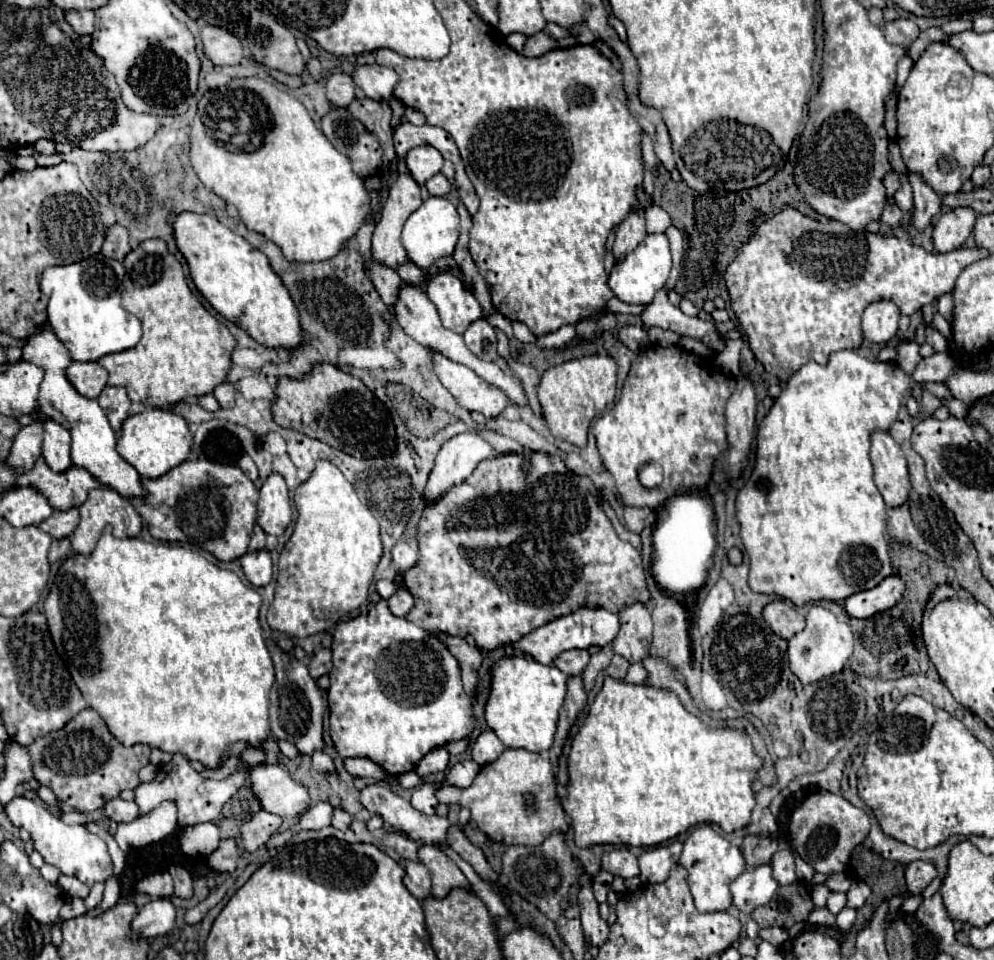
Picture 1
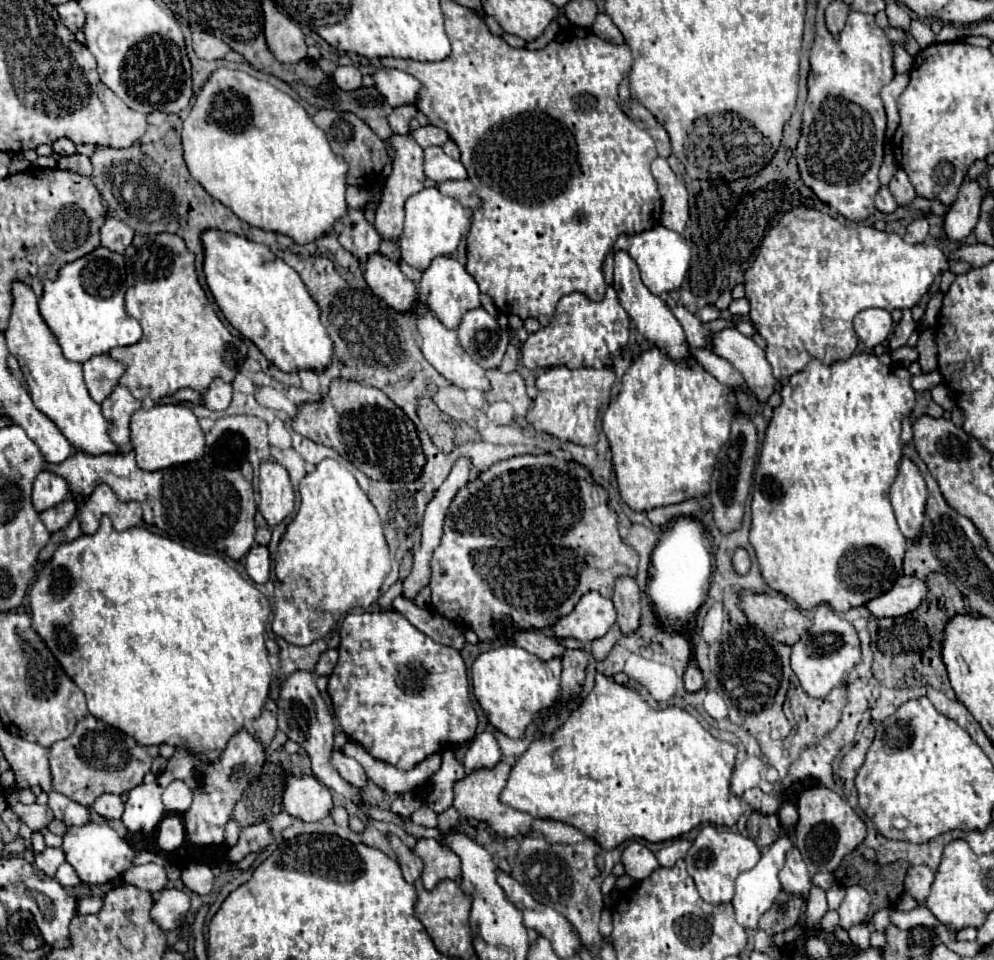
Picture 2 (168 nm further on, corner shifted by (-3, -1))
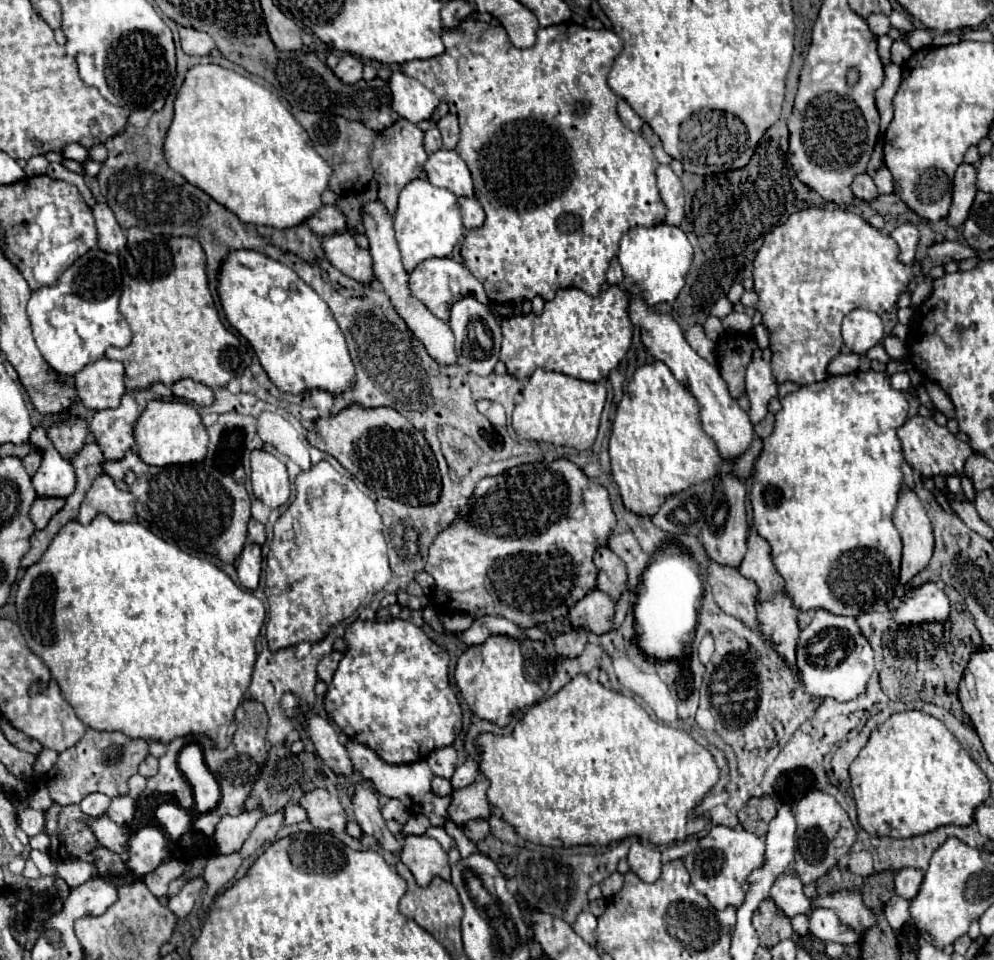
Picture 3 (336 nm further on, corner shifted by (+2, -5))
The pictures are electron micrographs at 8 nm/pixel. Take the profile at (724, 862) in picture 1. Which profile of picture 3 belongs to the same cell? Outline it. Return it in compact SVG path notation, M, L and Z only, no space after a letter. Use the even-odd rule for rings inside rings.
M713 826L711 832L699 840L699 846L685 858L693 886L697 886L697 890L701 890L701 894L705 894L717 910L725 910L727 906L741 906L745 900L745 880L755 868L761 868L763 862L765 840L743 828L727 826Z

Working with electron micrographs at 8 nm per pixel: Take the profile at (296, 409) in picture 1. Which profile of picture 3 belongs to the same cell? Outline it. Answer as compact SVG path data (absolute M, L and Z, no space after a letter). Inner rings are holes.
M351 406L327 420L317 420L307 436L309 444L331 454L359 482L375 494L409 506L435 504L441 496L441 474L425 436L393 408Z

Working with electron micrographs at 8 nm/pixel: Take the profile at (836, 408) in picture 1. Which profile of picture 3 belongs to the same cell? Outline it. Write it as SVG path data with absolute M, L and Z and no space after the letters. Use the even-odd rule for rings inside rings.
M875 370L853 372L845 376L827 376L821 382L803 386L797 392L791 392L781 398L781 410L775 414L775 430L769 438L765 438L763 452L755 462L755 482L751 488L751 504L753 504L753 524L757 532L771 544L773 564L779 570L779 574L785 578L787 592L801 612L807 612L811 608L823 608L831 614L859 616L867 606L877 602L889 602L893 598L893 590L899 576L899 564L901 564L901 538L893 524L893 510L897 506L899 492L903 488L903 474L901 474L903 456L901 456L901 444L895 432L897 428L905 424L907 410L909 410L909 404L903 392L891 388L889 374L887 372L879 374Z

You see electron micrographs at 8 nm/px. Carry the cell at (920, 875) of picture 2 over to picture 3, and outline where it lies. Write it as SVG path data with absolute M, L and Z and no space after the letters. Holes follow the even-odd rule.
M903 868L895 874L895 894L905 898L905 900L913 900L921 888L923 882L923 872L917 868Z

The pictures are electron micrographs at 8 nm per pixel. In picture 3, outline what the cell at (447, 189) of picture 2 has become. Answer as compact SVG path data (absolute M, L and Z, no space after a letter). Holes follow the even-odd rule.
M457 198L459 206L461 206L461 216L463 216L463 226L467 230L479 228L485 220L485 212L481 208L481 204L477 202L477 198Z

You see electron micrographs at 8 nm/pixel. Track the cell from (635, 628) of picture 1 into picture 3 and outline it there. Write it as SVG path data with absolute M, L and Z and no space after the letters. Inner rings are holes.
M601 546L593 560L597 566L597 588L607 592L613 600L619 600L627 588L627 568L623 560L609 546Z

